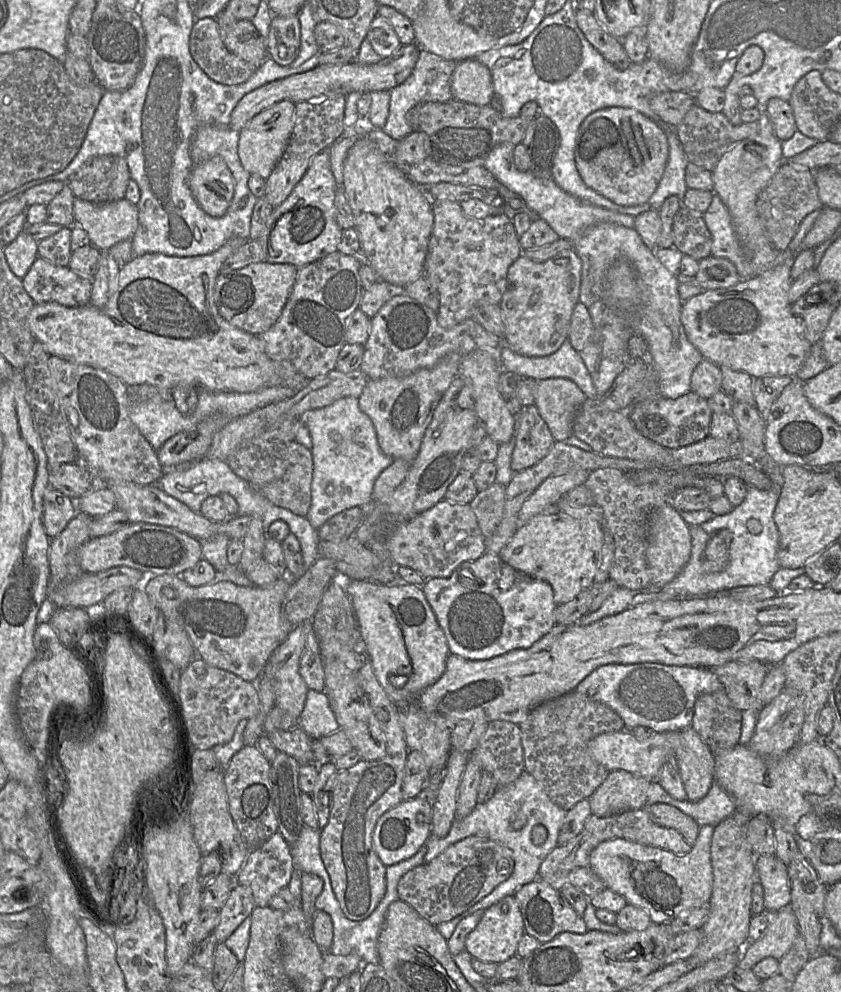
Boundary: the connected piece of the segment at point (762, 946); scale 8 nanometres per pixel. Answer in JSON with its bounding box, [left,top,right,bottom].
[737,905,799,969]

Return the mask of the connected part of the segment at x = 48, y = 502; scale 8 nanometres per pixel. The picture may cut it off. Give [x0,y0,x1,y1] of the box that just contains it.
[43,487,78,539]

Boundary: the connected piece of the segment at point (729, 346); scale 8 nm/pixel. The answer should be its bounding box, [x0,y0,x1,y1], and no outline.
[680,252,811,378]

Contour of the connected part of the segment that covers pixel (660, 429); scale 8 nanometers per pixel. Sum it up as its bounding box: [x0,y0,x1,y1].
[628,391,712,449]

